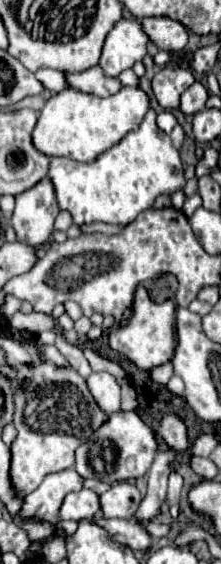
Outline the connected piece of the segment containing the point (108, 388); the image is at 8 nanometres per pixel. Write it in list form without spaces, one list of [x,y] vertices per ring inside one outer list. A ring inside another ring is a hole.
[[[95,372],[87,378],[87,386],[89,392],[93,394],[97,406],[105,412],[105,414],[113,414],[115,410],[119,410],[119,402],[121,402],[121,388],[117,384],[117,380],[107,374],[107,372]]]

